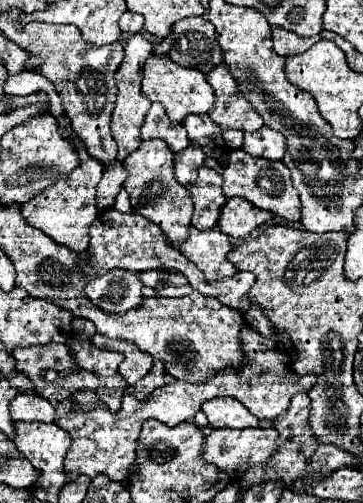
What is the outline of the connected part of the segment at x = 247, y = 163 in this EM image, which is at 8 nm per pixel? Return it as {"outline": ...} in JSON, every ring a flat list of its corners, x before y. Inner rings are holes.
{"outline":[[234,150,230,156,230,164,222,172,222,178,224,178,222,192,226,198,240,196,240,198,256,204,256,208,274,212,276,216,286,218,292,224,300,222,300,196,298,196,296,188,292,186,288,168,284,168,282,162,252,158,244,150]]}

